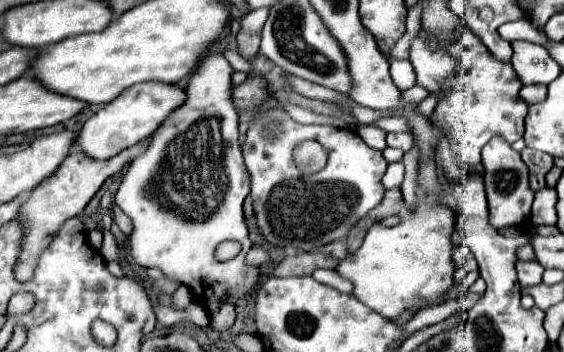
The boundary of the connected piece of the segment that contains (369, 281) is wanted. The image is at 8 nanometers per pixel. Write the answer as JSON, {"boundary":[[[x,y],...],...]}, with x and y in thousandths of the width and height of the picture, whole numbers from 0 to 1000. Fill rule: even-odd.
{"boundary":[[[743,543],[743,582],[732,605],[718,605],[707,639],[683,645],[676,634],[665,634],[654,662],[647,668],[644,696],[615,724],[598,753],[598,776],[626,804],[626,844],[633,844],[640,861],[668,884],[672,895],[686,906],[704,906],[715,884],[739,889],[750,872],[768,872],[789,855],[789,832],[803,815],[803,776],[807,776],[807,741],[803,741],[803,696],[800,668],[807,656],[807,611],[800,594],[789,594],[785,582],[771,577],[771,554],[757,554]]]}

